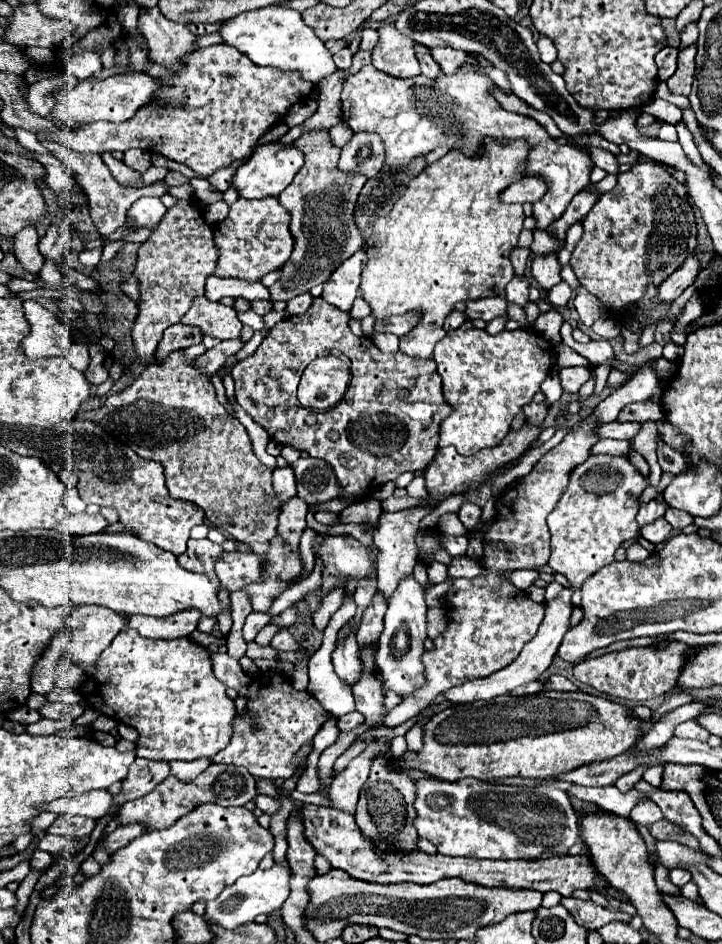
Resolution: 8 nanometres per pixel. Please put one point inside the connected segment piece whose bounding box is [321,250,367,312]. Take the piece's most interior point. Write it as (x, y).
(340, 290)

